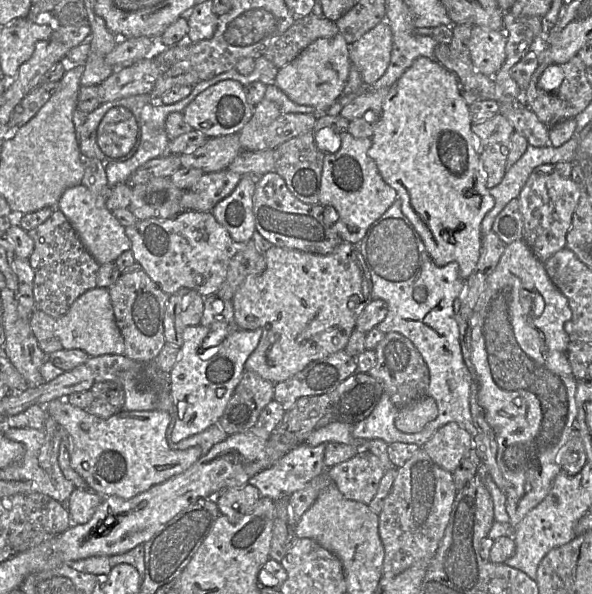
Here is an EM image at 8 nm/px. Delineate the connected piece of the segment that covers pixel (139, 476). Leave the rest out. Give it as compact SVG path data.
M54 399L43 406L46 412L49 415L51 415L54 418L54 420L70 434L70 435L68 434L68 441L70 442L71 467L85 480L88 486L88 490L96 492L97 494L103 497L114 495L123 499L131 499L137 496L138 494L147 491L152 486L163 483L168 479L183 473L203 456L202 450L198 446L191 447L186 450L173 450L170 448L168 438L166 436L166 431L172 420L172 415L166 411L162 411L162 410L128 411L126 409L123 409L111 417L100 418L90 414L85 409L81 409L71 405L66 399Z

